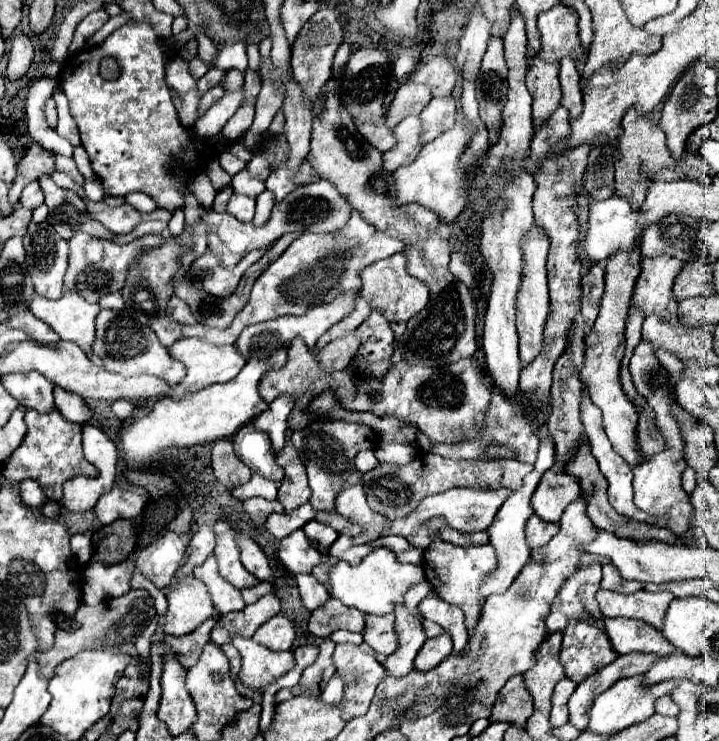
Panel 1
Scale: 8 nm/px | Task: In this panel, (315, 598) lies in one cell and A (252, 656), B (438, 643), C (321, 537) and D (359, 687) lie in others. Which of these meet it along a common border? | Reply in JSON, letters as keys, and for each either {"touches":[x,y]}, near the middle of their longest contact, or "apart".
{"A":"apart","B":"apart","C":"apart","D":"apart"}

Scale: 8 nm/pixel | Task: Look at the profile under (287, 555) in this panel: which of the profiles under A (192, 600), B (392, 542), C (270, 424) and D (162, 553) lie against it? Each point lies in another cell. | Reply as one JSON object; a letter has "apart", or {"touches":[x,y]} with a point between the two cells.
{"A":"apart","B":"apart","C":"apart","D":"apart"}

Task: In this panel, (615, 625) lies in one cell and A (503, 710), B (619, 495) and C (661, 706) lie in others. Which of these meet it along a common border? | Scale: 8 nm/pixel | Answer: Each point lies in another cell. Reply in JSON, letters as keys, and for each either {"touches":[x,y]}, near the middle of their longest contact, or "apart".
{"A":"apart","B":"apart","C":"apart"}

